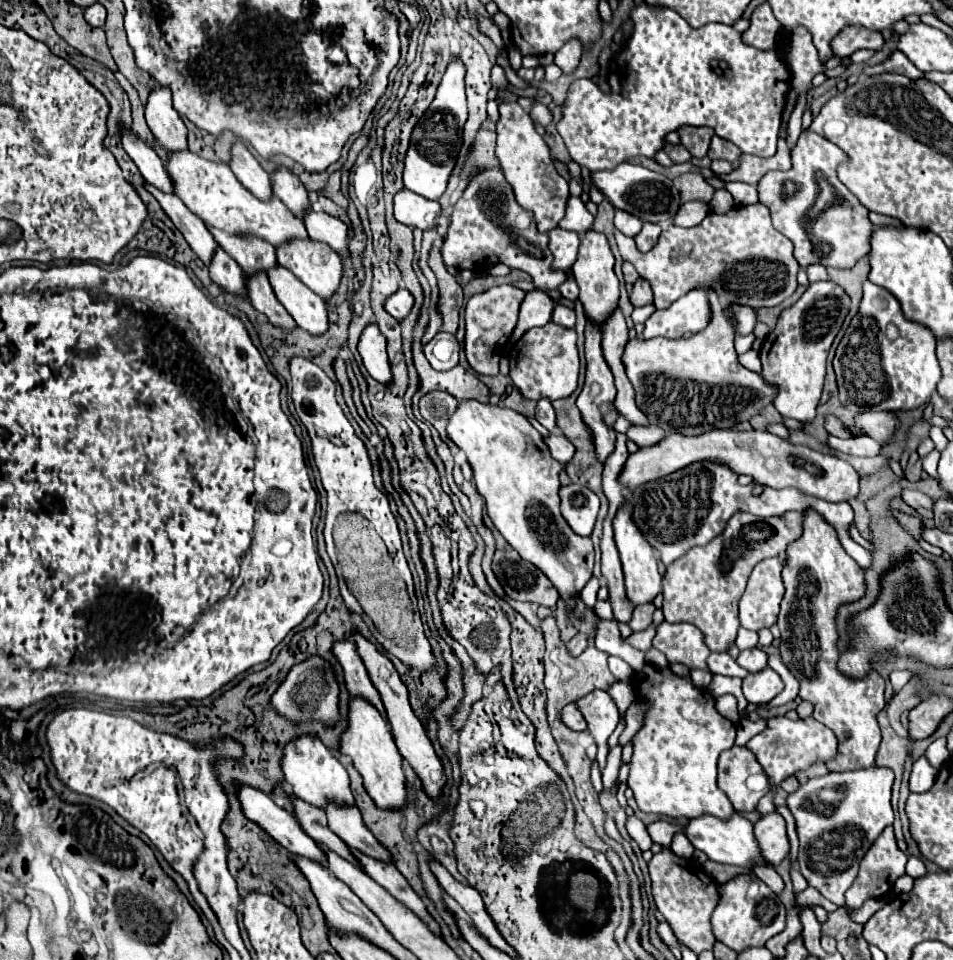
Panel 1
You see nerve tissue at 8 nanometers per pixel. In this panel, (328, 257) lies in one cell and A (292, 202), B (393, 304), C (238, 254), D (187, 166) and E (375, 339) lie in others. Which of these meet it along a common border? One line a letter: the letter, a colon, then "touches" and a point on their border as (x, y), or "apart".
A: apart
B: apart
C: touches (276, 257)
D: touches (292, 242)
E: apart

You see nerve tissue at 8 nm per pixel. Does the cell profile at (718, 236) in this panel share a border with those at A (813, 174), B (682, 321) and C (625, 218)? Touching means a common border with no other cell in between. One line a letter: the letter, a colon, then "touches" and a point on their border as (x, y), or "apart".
A: touches (780, 232)
B: touches (682, 295)
C: touches (624, 233)

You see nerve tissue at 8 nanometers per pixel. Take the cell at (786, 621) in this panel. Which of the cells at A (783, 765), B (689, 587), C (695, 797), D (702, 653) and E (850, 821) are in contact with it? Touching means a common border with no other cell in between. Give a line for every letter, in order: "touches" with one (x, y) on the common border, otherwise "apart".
A: touches (833, 732)
B: touches (799, 535)
C: apart
D: apart
E: touches (852, 769)

